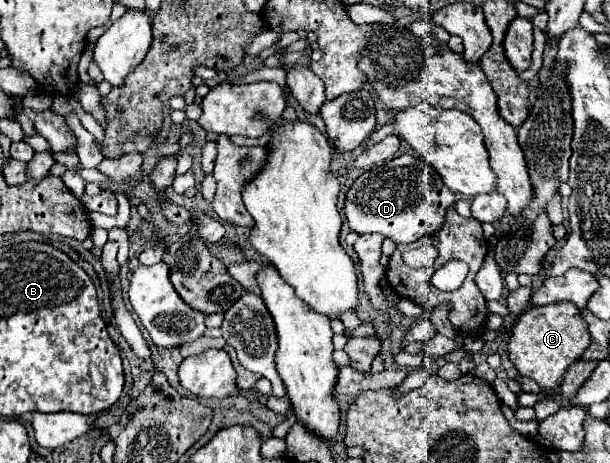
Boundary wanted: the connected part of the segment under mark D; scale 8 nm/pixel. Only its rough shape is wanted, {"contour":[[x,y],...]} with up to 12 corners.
{"contour":[[422,156],[358,176],[344,216],[396,244],[434,234],[458,202]]}

